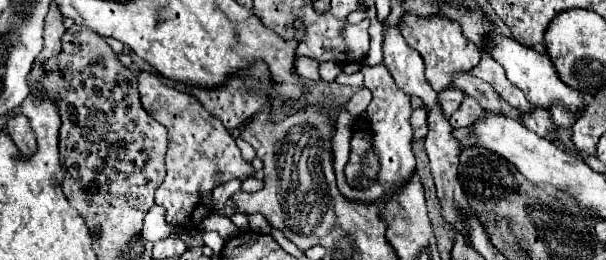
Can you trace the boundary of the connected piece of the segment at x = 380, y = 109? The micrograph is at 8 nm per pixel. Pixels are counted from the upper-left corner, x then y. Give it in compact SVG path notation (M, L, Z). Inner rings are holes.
M362 64L360 72L364 74L364 84L372 90L372 102L366 110L366 116L374 130L372 150L380 160L380 170L378 170L376 182L384 186L386 194L396 194L408 184L408 180L412 178L412 174L416 170L416 160L414 160L414 152L412 152L412 128L408 122L408 118L412 114L410 96L400 92L400 88L392 80L392 76L384 64L378 64L378 66Z

